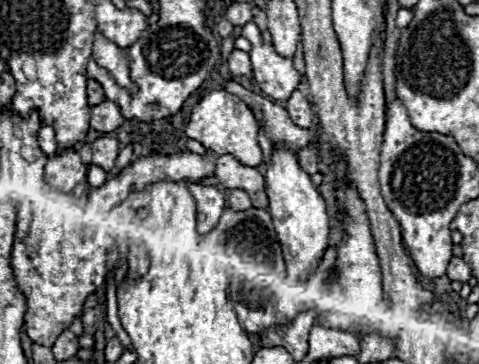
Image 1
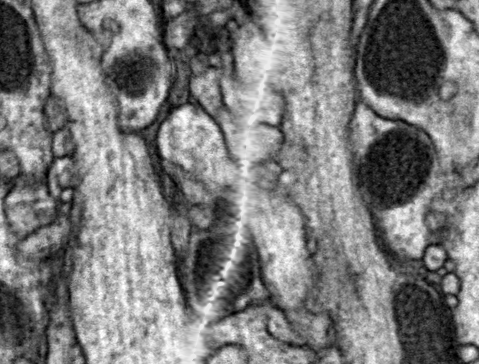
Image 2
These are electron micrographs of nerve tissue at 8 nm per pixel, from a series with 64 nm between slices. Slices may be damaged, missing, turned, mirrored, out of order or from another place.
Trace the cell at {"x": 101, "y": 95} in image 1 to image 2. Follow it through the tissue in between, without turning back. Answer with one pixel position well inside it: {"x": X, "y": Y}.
{"x": 55, "y": 117}

